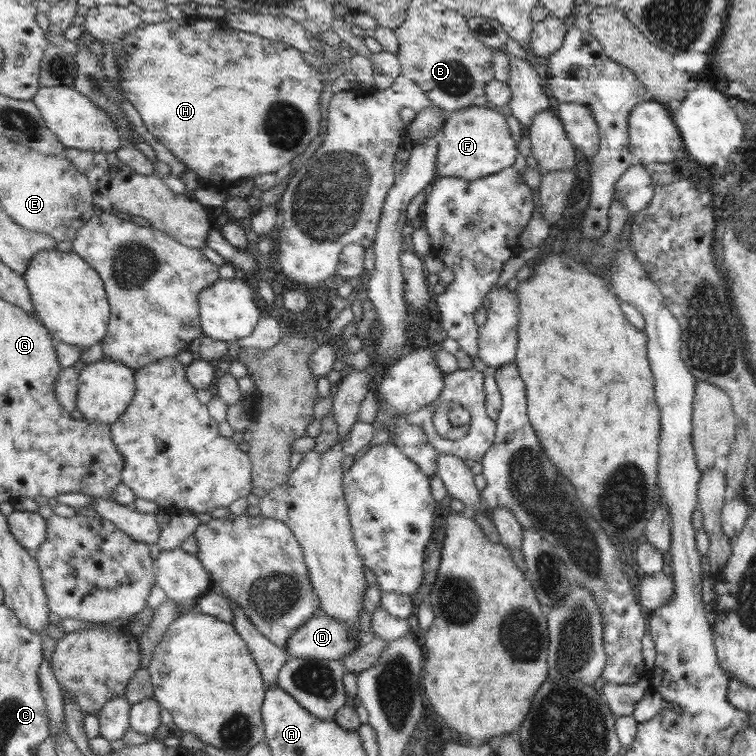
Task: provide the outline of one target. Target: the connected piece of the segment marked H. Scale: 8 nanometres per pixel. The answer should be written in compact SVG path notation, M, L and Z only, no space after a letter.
M187 17L183 19L169 19L160 23L141 23L135 30L125 35L123 39L124 59L120 60L121 70L120 85L125 97L133 104L134 108L148 129L148 132L158 139L180 162L193 170L199 177L207 182L220 185L221 182L234 182L247 177L255 178L260 174L279 173L285 171L289 162L303 154L311 140L321 132L321 92L325 90L326 74L317 70L303 58L302 51L285 41L269 40L264 36L251 33L247 30L229 27L224 20L203 19Z

